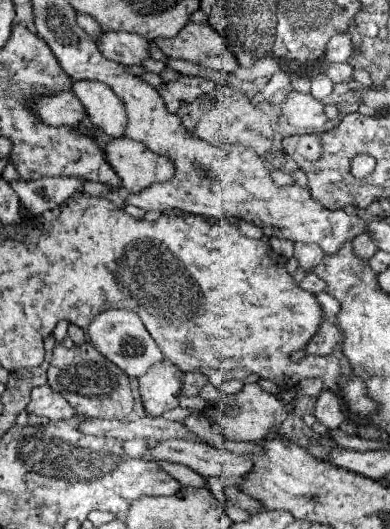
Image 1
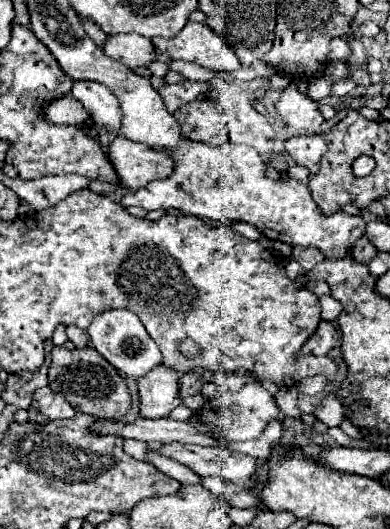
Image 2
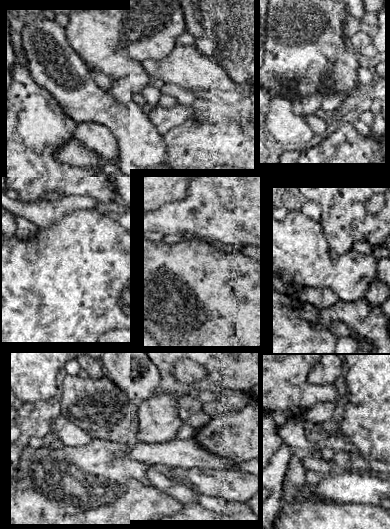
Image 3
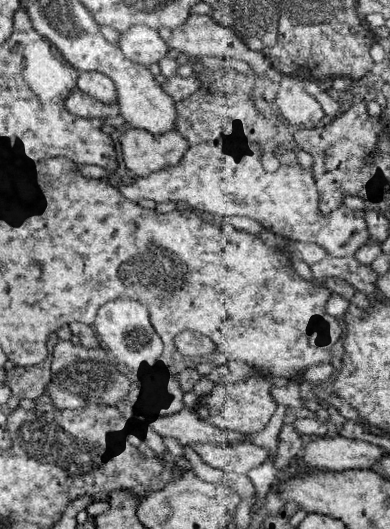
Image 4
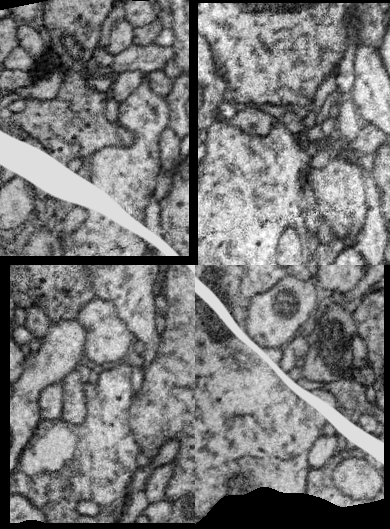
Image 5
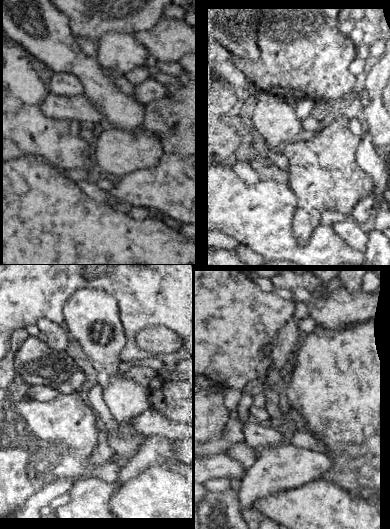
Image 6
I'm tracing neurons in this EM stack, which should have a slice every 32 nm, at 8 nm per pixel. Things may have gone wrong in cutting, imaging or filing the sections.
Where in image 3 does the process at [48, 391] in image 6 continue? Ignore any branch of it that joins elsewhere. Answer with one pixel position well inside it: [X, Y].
[72, 436]

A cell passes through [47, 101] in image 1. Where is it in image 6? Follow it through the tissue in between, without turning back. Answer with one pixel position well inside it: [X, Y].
[59, 108]

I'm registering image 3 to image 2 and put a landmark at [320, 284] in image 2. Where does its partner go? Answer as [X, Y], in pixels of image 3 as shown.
[334, 322]

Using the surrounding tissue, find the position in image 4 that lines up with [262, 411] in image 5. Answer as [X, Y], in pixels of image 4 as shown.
[38, 299]

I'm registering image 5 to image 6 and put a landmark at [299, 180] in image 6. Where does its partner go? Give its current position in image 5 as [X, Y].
[83, 149]

